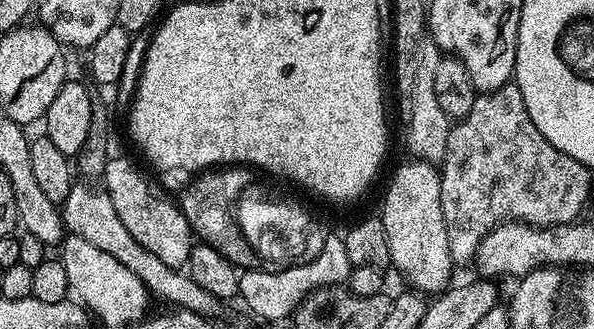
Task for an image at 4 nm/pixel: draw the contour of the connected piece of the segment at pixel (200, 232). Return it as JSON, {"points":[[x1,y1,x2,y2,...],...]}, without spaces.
{"points":[[232,166,215,168,200,173,178,197,177,203,184,218,192,227,194,235,202,242,215,248,225,259,230,260,238,269,252,269,255,264,255,255,247,242,240,226,237,224,236,215,232,212,233,202,240,199,241,193,251,182,254,174,248,167]]}

